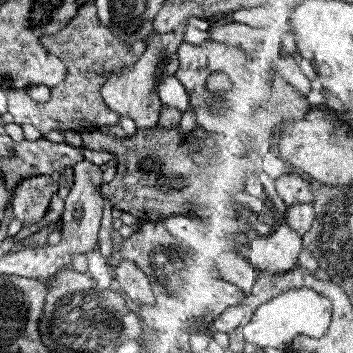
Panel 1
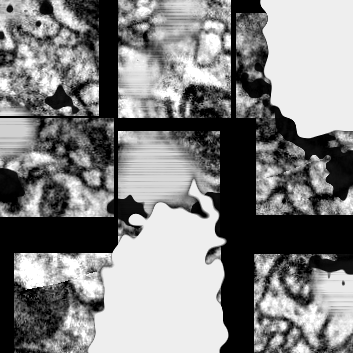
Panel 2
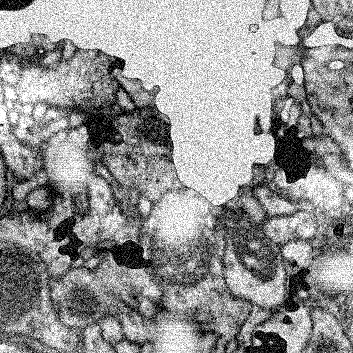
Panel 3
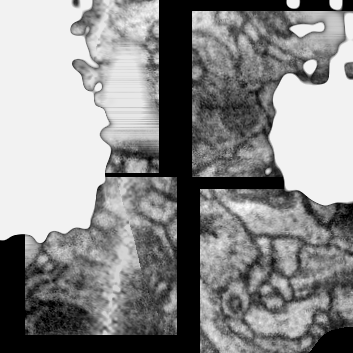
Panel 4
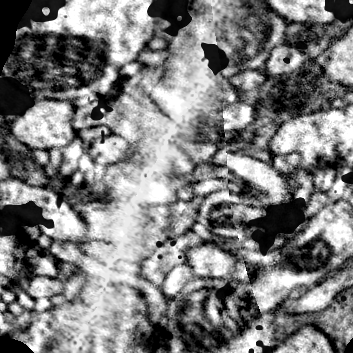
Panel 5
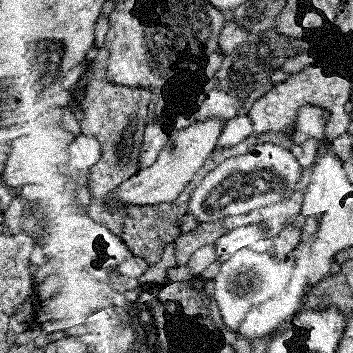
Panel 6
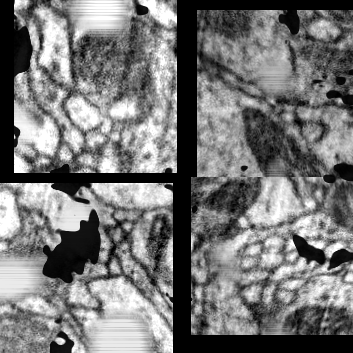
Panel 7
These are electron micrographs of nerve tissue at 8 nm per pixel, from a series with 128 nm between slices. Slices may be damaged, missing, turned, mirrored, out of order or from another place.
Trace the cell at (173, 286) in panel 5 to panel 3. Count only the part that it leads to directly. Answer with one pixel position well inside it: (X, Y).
(136, 274)

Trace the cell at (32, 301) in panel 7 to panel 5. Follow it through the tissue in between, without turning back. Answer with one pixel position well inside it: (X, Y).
(248, 79)

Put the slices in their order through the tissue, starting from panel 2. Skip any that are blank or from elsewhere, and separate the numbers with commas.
2, 3, 1, 4, 7, 6, 5

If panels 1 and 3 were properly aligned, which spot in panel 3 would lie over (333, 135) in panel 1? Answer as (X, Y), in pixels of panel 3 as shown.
(322, 161)

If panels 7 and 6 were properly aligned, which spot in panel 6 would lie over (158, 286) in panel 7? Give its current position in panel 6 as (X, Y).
(233, 167)

